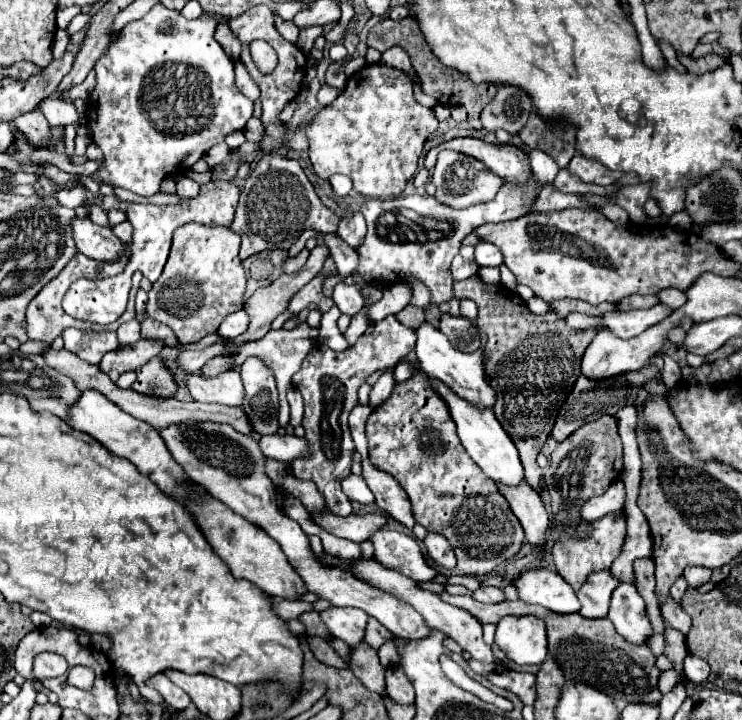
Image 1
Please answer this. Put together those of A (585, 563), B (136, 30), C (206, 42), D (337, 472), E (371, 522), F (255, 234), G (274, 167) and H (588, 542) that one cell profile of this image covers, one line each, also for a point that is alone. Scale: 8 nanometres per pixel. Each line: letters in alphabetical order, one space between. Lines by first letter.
A H
B C
D
E
F G

